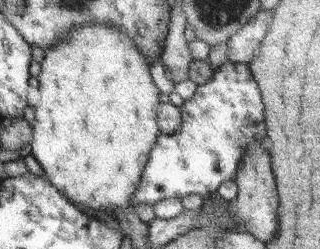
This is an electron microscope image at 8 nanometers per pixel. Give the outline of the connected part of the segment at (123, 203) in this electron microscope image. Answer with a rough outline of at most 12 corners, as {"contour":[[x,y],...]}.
{"contour":[[112,24],[46,47],[32,156],[86,212],[131,208],[161,133]]}

